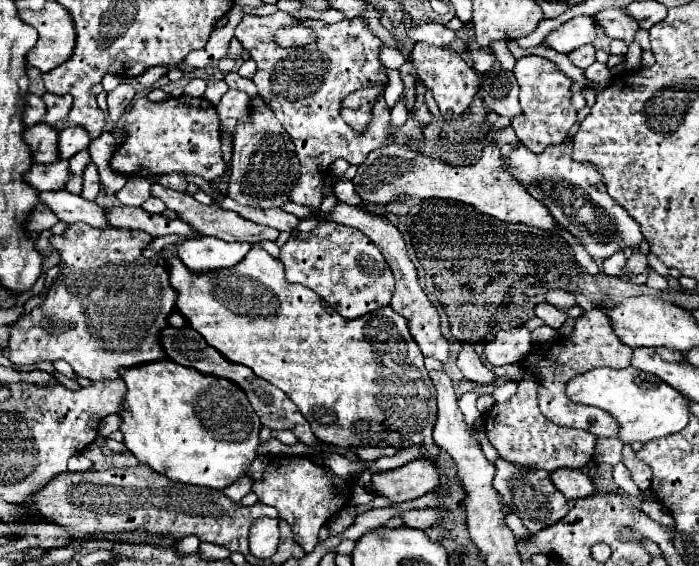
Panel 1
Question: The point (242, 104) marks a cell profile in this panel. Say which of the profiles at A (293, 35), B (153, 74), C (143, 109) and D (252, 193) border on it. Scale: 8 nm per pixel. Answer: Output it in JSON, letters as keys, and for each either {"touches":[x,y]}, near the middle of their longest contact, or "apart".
{"A":"apart","B":"apart","C":{"touches":[217,114]},"D":{"touches":[250,115]}}

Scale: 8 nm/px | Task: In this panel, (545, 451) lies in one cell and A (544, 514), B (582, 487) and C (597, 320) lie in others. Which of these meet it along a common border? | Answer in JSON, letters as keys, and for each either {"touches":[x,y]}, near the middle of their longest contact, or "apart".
{"A":{"touches":[523,466]},"B":{"touches":[568,467]},"C":{"touches":[556,423]}}

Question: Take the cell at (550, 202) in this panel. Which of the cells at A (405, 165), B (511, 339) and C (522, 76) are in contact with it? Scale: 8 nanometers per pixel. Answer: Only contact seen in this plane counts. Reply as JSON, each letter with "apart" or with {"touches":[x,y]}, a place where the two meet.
{"A":{"touches":[529,193]},"B":"apart","C":{"touches":[544,149]}}

